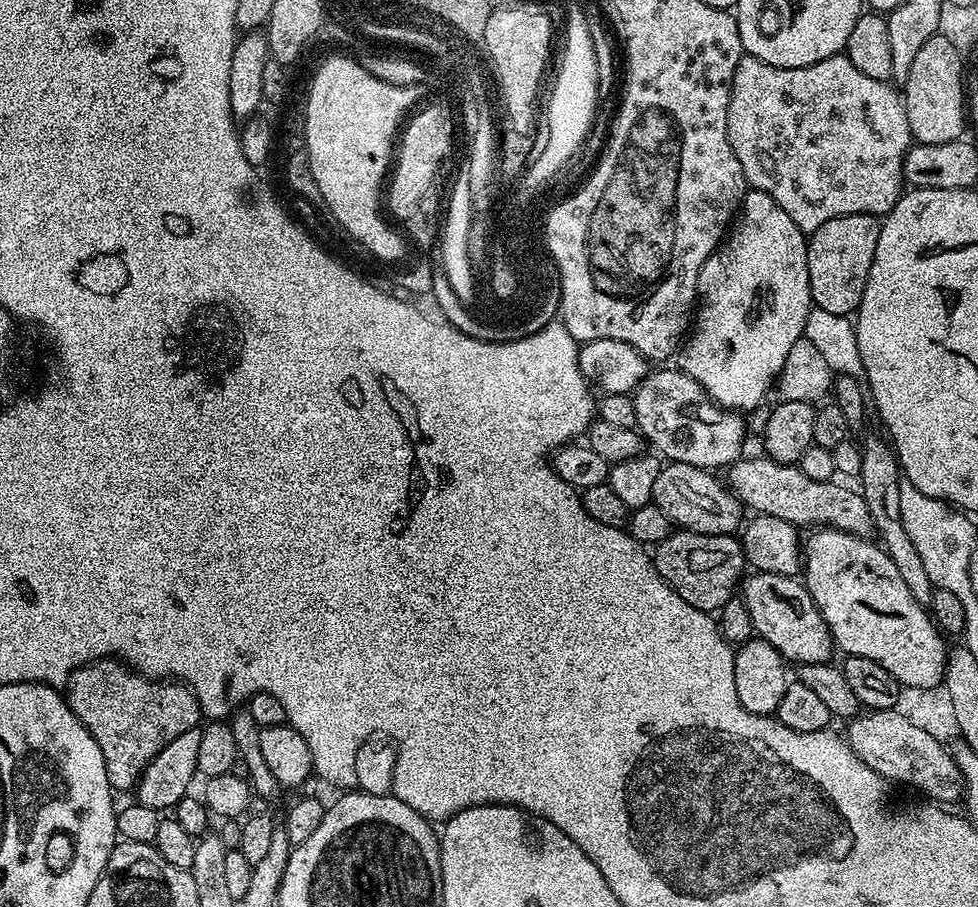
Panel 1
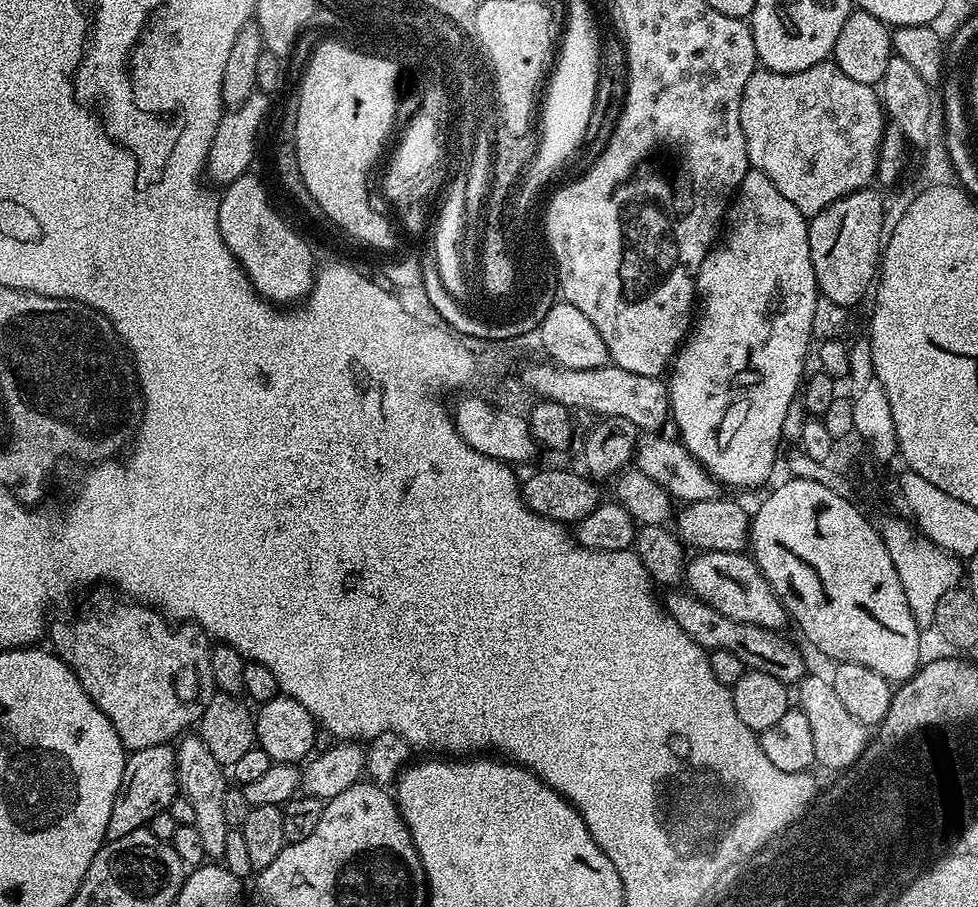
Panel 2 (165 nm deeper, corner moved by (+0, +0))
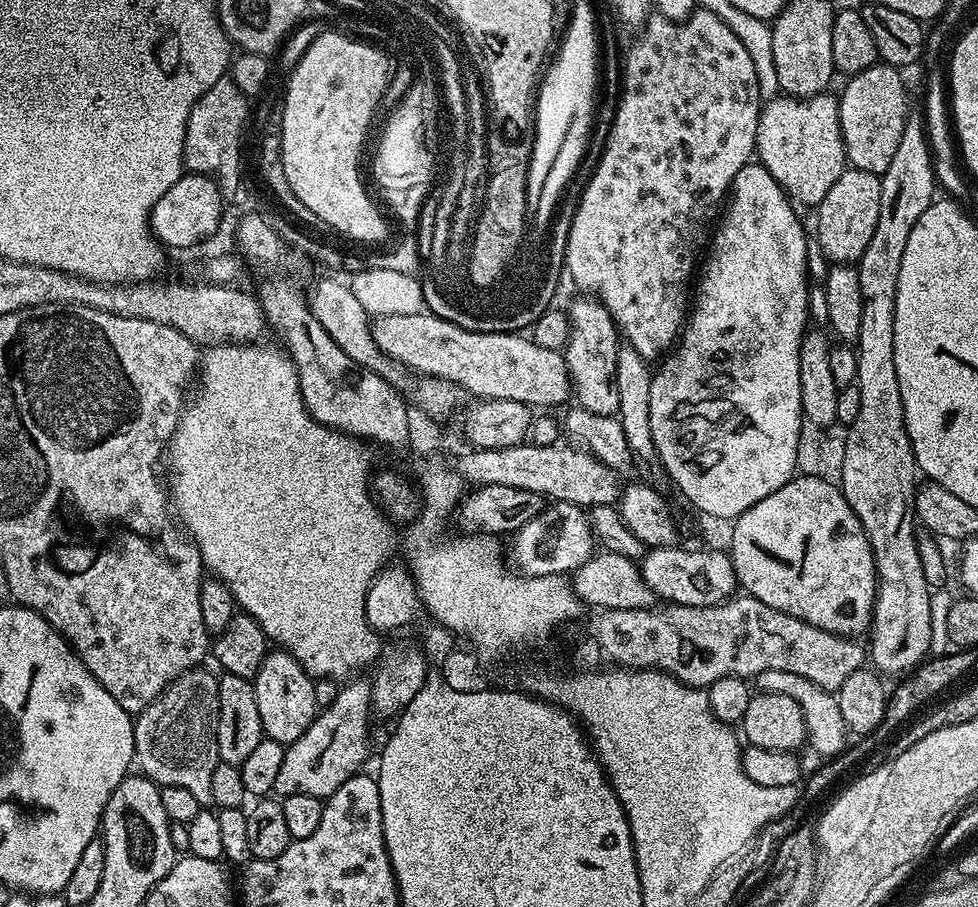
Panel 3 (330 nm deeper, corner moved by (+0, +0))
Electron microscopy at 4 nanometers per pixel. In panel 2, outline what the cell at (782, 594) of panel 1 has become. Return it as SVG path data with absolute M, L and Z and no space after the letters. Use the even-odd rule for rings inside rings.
M700 552L686 564L686 584L692 595L706 601L721 612L723 616L734 618L754 626L783 629L790 617L784 603L776 591L760 573L755 559L744 552Z

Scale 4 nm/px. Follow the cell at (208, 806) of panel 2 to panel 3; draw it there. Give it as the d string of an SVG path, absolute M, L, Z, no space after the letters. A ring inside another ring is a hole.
M197 666L177 676L150 706L146 706L132 725L135 763L139 771L158 786L182 786L198 798L201 806L212 804L210 781L214 766L222 761L218 754L219 679Z

